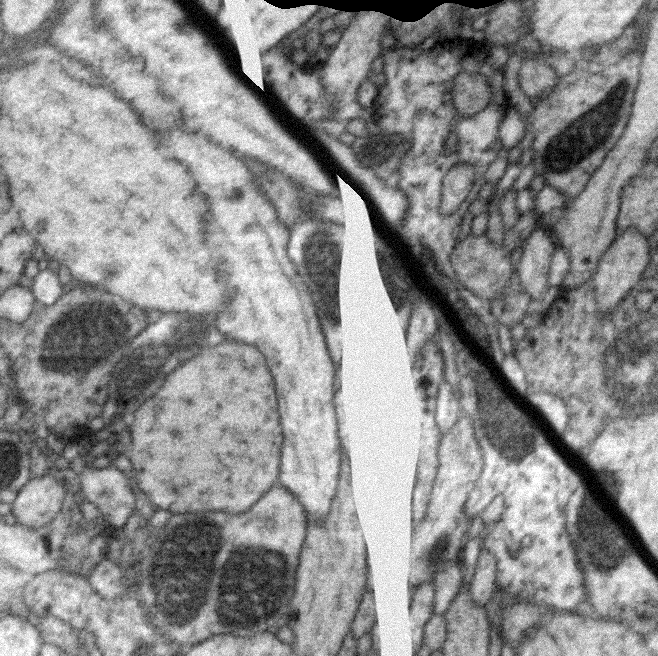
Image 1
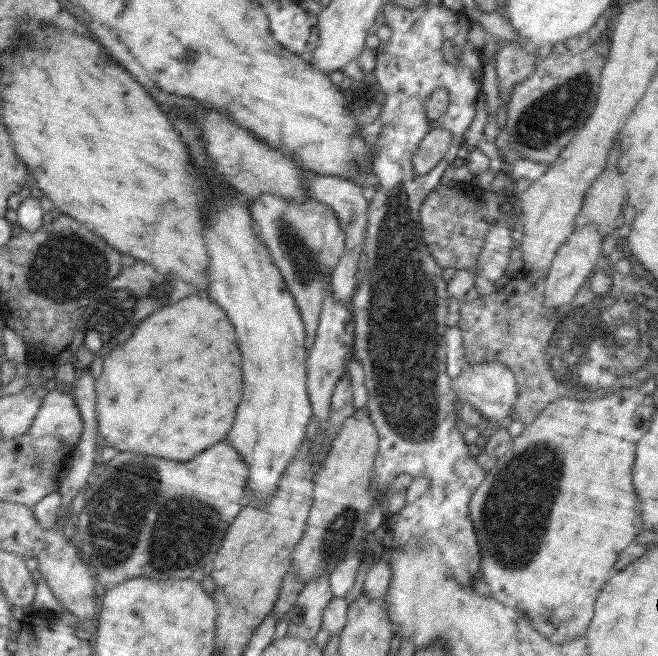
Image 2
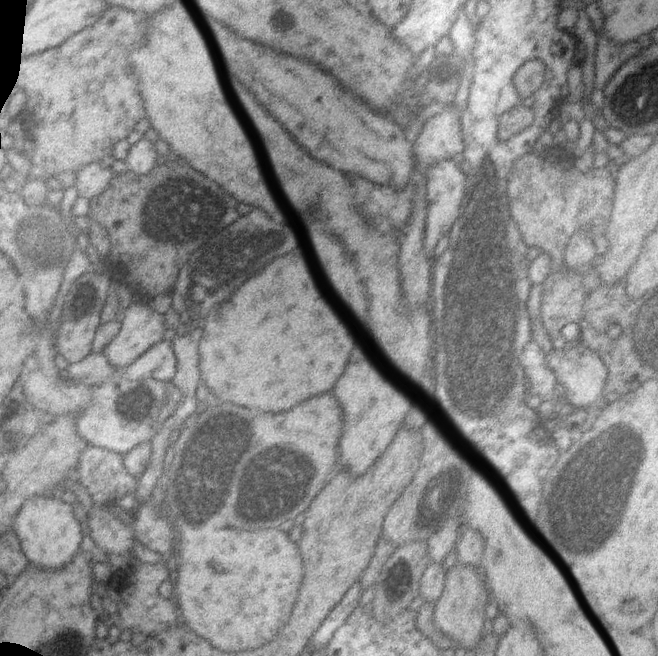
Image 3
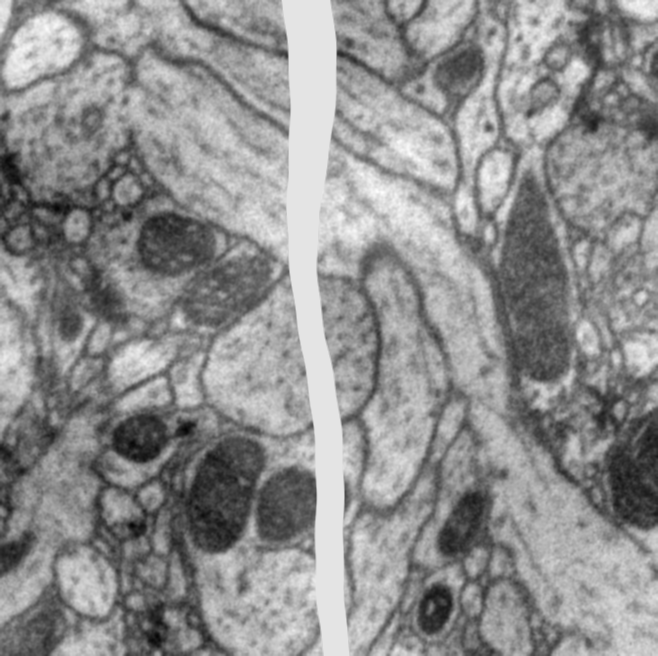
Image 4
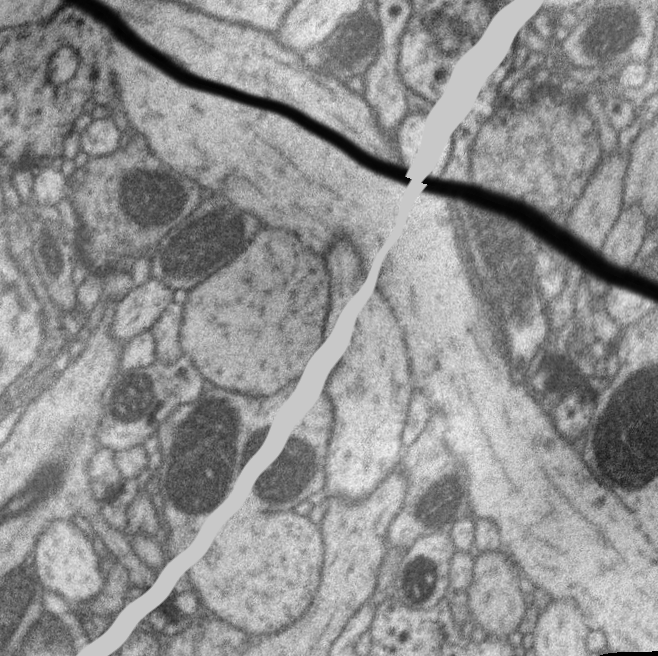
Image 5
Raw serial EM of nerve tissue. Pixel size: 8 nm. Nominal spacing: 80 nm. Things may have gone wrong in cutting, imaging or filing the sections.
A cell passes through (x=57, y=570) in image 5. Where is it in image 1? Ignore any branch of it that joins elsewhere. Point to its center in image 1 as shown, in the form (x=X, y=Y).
(x=8, y=644)

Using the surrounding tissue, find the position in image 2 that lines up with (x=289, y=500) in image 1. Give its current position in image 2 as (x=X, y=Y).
(x=238, y=453)

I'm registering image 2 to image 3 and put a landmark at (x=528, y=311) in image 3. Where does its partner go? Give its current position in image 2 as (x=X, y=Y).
(x=447, y=335)

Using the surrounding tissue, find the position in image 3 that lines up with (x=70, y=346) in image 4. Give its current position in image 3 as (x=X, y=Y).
(x=87, y=307)

